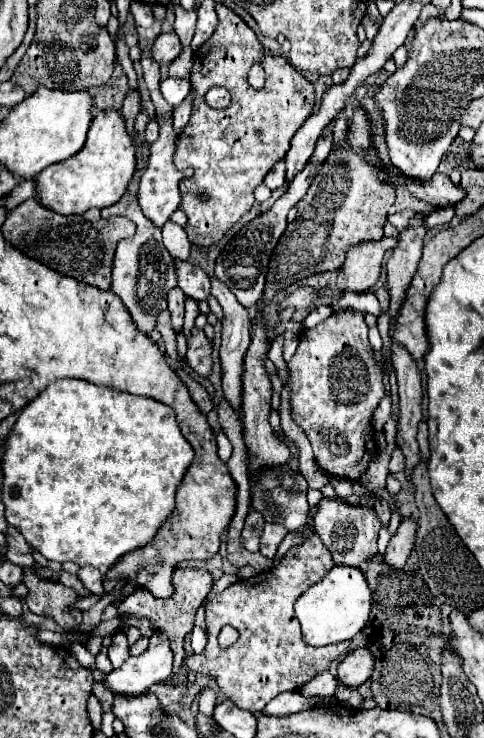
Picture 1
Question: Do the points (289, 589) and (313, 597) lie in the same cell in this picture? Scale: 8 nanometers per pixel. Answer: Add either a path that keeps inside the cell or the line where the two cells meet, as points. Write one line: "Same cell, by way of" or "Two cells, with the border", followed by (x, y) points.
Two cells, with the border (335, 565), (320, 582), (310, 586), (296, 600), (294, 612), (300, 623), (302, 638), (306, 644), (313, 647), (329, 647), (332, 644), (350, 641)

